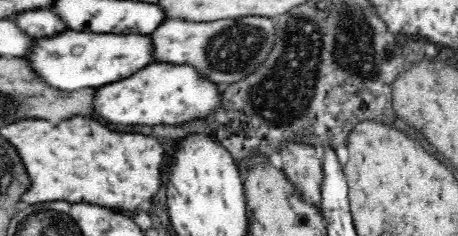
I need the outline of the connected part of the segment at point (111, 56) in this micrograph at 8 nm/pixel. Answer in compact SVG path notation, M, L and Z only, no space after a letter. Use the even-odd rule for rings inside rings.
M68 30L54 38L38 40L30 60L36 72L56 88L100 88L130 78L130 74L150 66L154 62L154 38L148 34L90 34Z

